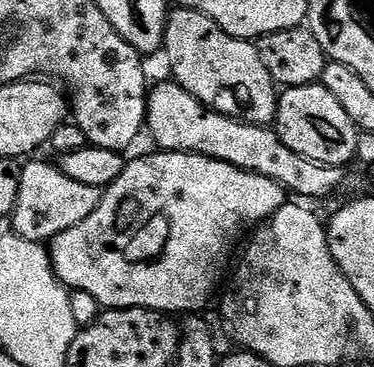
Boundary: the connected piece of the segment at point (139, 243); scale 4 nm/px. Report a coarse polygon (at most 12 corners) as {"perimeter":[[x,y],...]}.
{"perimeter":[[211,157],[128,160],[51,238],[104,310],[208,308],[289,194]]}

